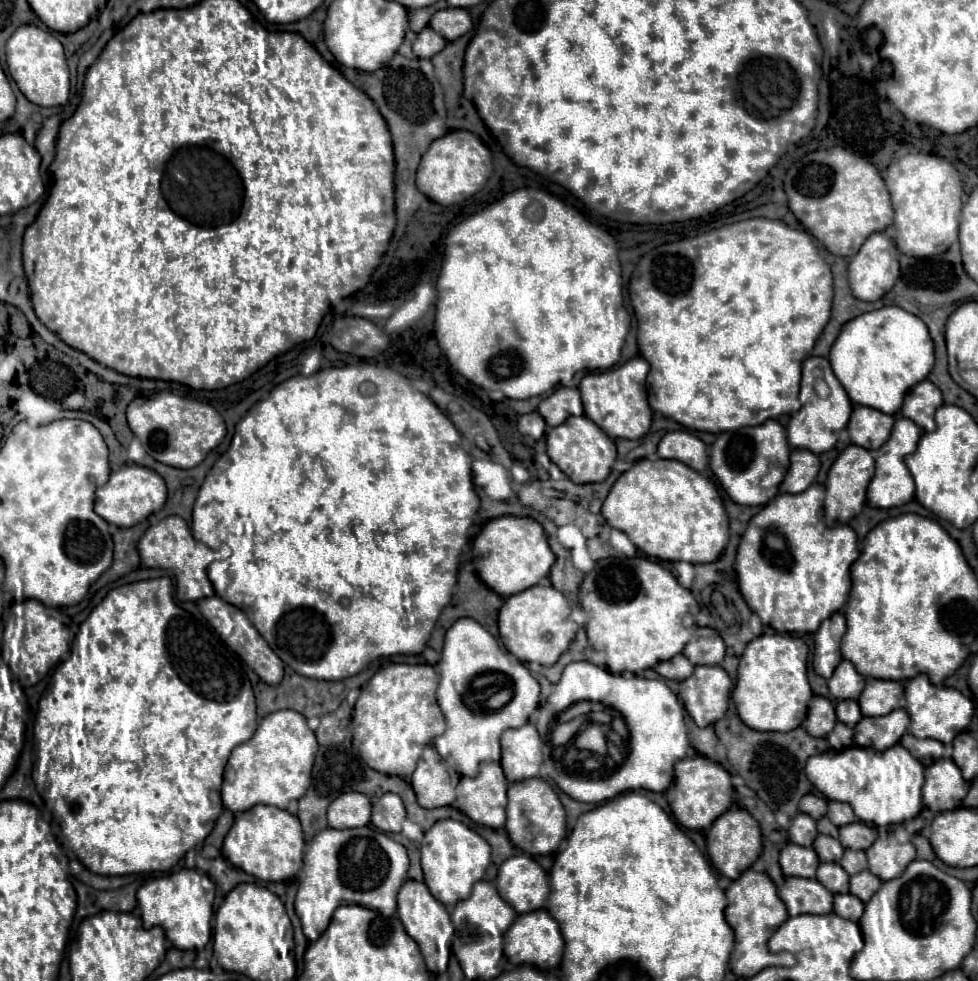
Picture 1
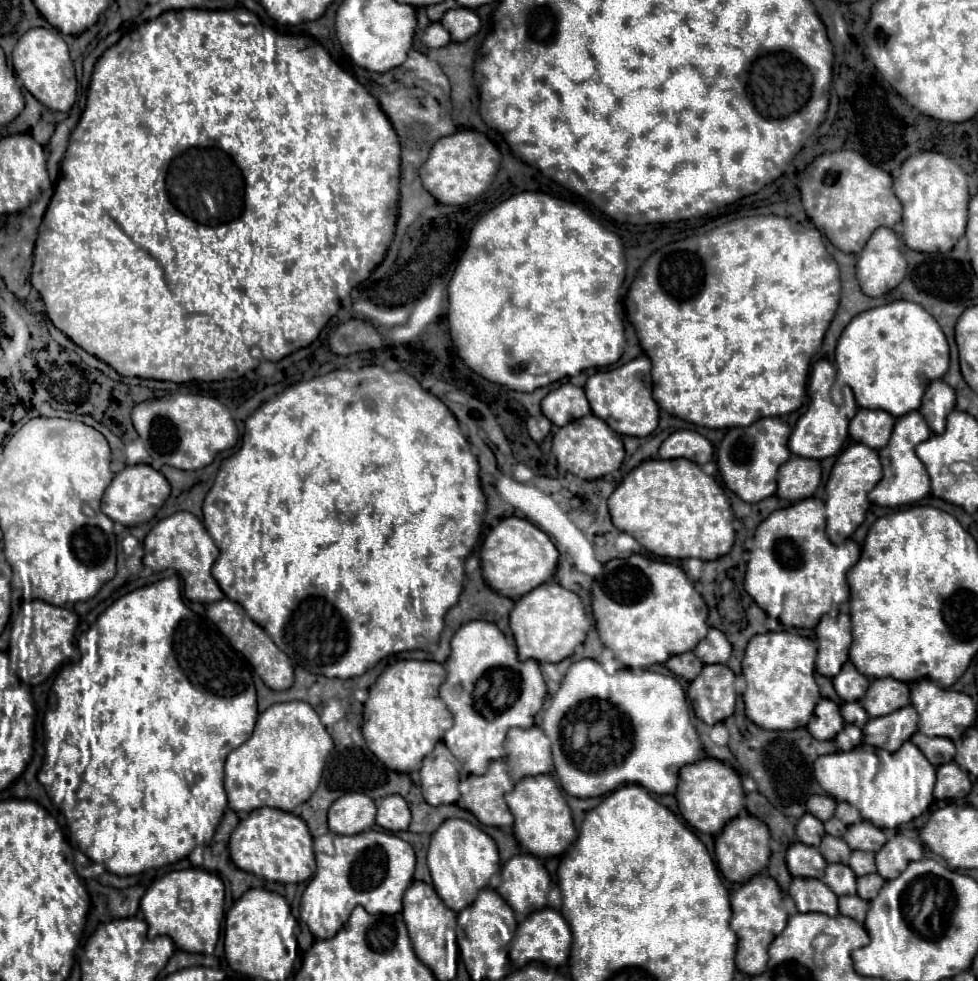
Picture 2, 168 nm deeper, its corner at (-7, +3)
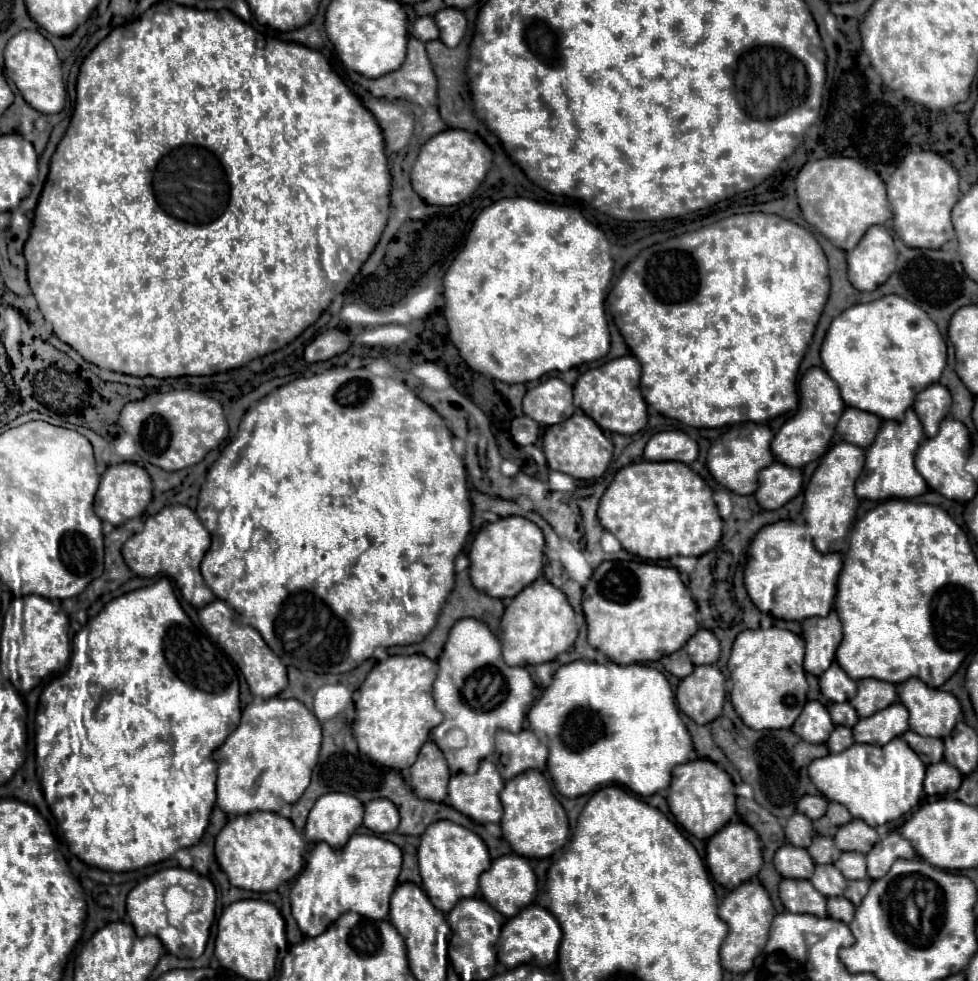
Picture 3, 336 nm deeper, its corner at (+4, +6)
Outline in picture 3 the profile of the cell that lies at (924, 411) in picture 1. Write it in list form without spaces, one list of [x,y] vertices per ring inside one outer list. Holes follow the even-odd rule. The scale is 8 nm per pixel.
[[[930,384],[914,400],[914,412],[918,414],[924,426],[924,434],[928,438],[932,438],[938,432],[938,424],[944,416],[948,416],[950,404],[952,404],[950,392],[942,384]]]

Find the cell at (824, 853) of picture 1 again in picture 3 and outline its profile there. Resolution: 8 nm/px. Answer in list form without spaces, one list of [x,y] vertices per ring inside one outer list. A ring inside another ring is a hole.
[[[814,836],[814,842],[810,844],[810,856],[816,864],[834,864],[840,858],[840,850],[834,846],[834,840],[828,836]]]

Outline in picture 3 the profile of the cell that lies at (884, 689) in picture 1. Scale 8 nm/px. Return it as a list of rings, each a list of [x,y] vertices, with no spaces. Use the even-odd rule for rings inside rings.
[[[864,678],[864,680],[858,680],[858,694],[850,700],[850,704],[854,706],[860,718],[866,718],[870,714],[876,714],[878,710],[884,710],[896,700],[898,700],[898,694],[894,684],[882,682],[876,678]]]

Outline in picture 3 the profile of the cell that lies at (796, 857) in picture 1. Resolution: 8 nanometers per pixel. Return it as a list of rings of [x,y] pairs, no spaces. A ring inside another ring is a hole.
[[[784,844],[774,854],[774,866],[784,878],[810,878],[816,864],[806,848]]]

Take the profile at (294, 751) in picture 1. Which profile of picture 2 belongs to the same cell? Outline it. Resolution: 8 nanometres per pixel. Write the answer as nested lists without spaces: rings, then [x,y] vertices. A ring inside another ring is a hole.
[[[305,701],[275,703],[257,717],[253,735],[233,749],[225,761],[225,791],[235,813],[259,807],[293,811],[317,789],[333,739],[315,709]]]

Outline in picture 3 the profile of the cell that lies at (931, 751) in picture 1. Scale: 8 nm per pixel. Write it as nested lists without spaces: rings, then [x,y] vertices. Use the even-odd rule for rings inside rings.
[[[912,730],[904,732],[902,738],[910,744],[910,748],[922,758],[924,764],[934,764],[940,762],[944,756],[944,744],[940,738],[926,738],[920,734],[914,734]]]

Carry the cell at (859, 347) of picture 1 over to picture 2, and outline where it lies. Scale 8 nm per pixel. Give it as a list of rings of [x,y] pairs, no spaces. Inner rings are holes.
[[[893,301],[869,311],[863,311],[851,319],[843,329],[837,349],[835,349],[837,383],[849,385],[859,407],[865,409],[885,409],[893,417],[917,411],[921,407],[921,397],[929,381],[941,379],[949,369],[949,345],[947,339],[931,313],[927,313],[919,303],[913,301]]]

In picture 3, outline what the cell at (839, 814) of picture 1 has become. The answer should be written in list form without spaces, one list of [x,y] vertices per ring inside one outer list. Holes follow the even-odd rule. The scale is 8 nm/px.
[[[830,802],[830,804],[828,804],[826,816],[830,818],[830,822],[832,822],[834,826],[842,826],[842,824],[846,824],[846,822],[852,820],[852,814],[846,810],[846,806],[842,806],[842,804],[838,804],[838,802]]]

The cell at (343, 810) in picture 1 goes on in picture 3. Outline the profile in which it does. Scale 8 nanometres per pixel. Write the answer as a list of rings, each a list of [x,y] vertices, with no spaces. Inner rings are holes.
[[[328,792],[320,796],[310,810],[304,834],[312,842],[328,842],[342,846],[362,824],[364,804],[344,792]]]

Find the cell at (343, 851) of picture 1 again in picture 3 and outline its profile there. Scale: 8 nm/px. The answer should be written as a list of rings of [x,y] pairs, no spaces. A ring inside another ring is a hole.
[[[354,834],[344,846],[332,848],[318,842],[306,860],[304,872],[290,890],[292,916],[306,936],[318,936],[330,928],[344,912],[356,912],[366,918],[384,920],[388,916],[390,894],[398,884],[402,850],[376,834]]]

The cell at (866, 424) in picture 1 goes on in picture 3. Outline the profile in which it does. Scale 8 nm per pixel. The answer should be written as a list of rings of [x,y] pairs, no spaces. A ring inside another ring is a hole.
[[[846,408],[836,426],[836,432],[842,440],[856,444],[860,448],[868,448],[874,442],[878,428],[880,428],[878,416],[856,408]]]

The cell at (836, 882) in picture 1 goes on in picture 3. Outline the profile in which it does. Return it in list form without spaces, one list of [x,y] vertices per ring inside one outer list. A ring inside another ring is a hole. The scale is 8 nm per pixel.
[[[834,864],[816,866],[816,872],[810,878],[810,882],[826,898],[830,898],[830,896],[842,896],[844,888],[846,888],[846,878],[842,876],[842,872]]]

